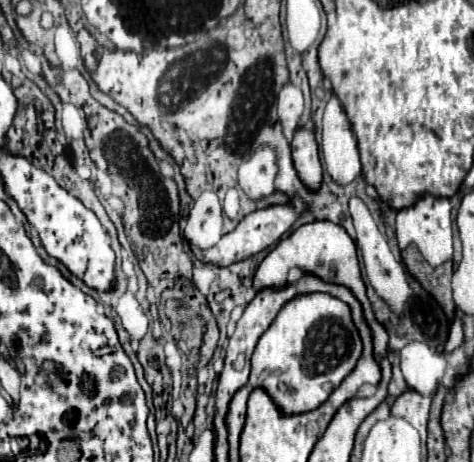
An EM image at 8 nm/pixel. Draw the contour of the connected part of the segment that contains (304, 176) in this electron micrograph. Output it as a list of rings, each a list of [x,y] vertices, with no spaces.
[[[297,129],[291,141],[293,167],[309,191],[319,191],[321,187],[321,161],[315,143],[313,129]]]

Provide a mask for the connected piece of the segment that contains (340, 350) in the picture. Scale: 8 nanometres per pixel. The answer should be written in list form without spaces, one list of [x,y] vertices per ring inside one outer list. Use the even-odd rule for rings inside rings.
[[[309,293],[291,299],[261,335],[251,365],[259,365],[267,377],[259,387],[285,409],[285,415],[299,415],[317,409],[331,391],[349,375],[361,355],[361,337],[351,321],[349,307],[327,295]]]

